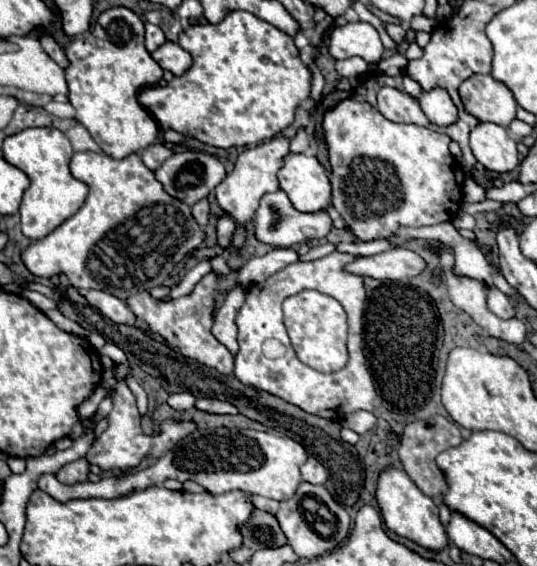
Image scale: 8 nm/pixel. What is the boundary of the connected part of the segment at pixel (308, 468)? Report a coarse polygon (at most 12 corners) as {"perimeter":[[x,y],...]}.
{"perimeter":[[314,457],[302,465],[302,479],[322,483],[328,479],[326,469]]}

